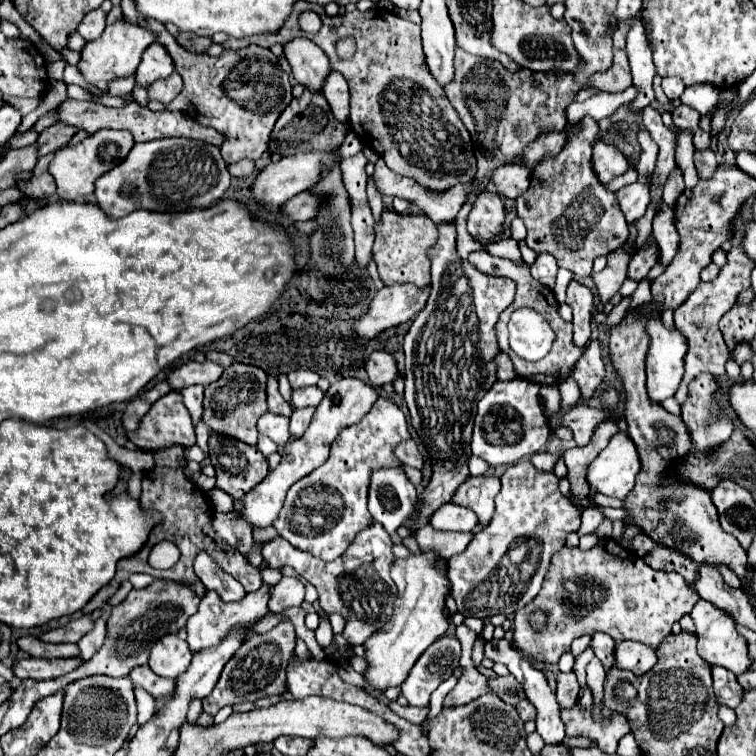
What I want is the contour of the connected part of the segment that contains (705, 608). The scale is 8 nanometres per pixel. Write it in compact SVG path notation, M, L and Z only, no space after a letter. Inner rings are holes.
M699 599L699 603L691 611L691 619L695 621L695 627L697 627L695 633L699 637L699 645L697 645L699 655L707 663L721 665L721 667L733 671L735 675L741 675L747 671L747 667L751 665L751 659L747 655L747 641L737 633L737 623L727 611L715 607L713 603L709 603L705 599Z

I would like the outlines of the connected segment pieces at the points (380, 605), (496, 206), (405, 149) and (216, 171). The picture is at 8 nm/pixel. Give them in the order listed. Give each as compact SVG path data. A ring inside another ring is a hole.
M373 521L367 529L358 533L349 549L339 557L339 561L329 563L327 569L315 569L315 557L309 557L309 553L295 549L289 541L283 541L281 537L261 543L259 549L263 561L267 561L269 567L279 569L279 563L291 565L303 579L315 585L319 593L319 603L325 613L339 613L341 617L345 615L347 625L343 637L353 647L363 645L393 615L393 605L397 599L397 585L389 577L391 567L395 563L393 541L377 521Z
M483 191L469 217L467 217L467 231L477 239L481 241L489 241L495 233L501 231L501 225L503 225L503 219L505 219L505 205L501 201L501 197L497 193L491 193L491 191Z
M355 9L337 17L321 17L321 31L307 37L325 51L331 69L347 79L351 91L349 125L359 139L375 149L391 171L411 177L429 191L441 193L473 181L477 163L469 131L425 63L419 25L399 19L387 9L371 9L367 13ZM345 35L357 39L357 53L351 61L331 57L335 41Z
M155 139L149 143L135 143L135 149L129 153L125 161L121 161L121 165L101 175L95 181L95 197L97 197L97 205L111 219L125 217L137 209L157 211L157 213L181 213L191 209L207 209L215 205L229 189L229 179L231 175L227 171L225 161L219 155L219 147L195 139Z

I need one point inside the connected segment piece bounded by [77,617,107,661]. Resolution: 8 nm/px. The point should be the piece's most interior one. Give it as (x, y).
(91, 643)

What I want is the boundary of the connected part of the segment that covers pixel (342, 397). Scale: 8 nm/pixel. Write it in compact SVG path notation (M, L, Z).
M345 377L337 383L333 383L329 387L325 399L317 405L317 411L313 415L313 423L309 425L305 435L295 441L289 441L289 445L283 451L281 465L275 471L271 471L265 477L265 481L261 481L261 485L257 485L257 489L251 489L247 493L247 497L243 497L243 511L239 511L237 515L243 517L251 525L251 529L273 527L273 523L279 517L279 511L283 507L283 501L285 501L289 487L293 483L297 483L299 479L303 479L313 469L317 469L317 465L321 465L325 461L325 457L329 457L329 447L331 447L333 439L337 437L337 433L341 429L361 421L365 417L365 413L371 411L377 397L379 397L377 389L373 389L371 385L367 385L365 381L355 379L355 377Z

